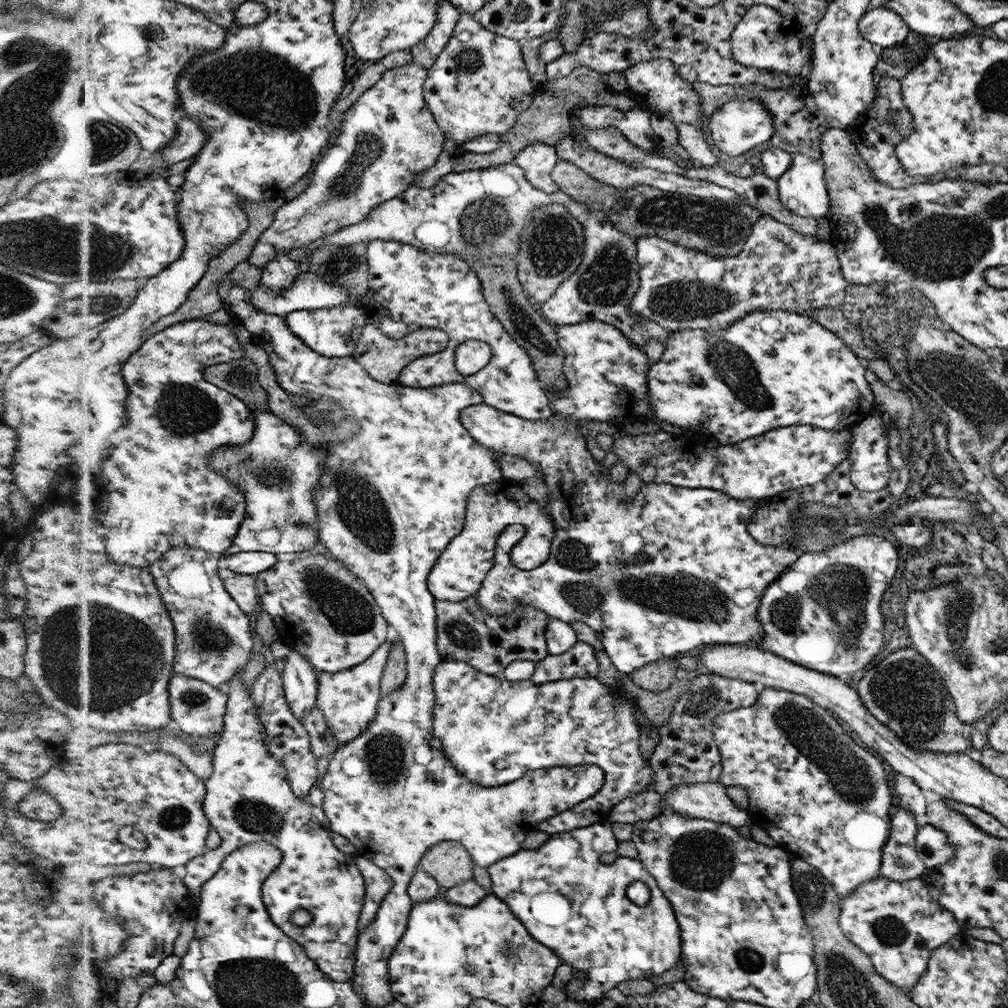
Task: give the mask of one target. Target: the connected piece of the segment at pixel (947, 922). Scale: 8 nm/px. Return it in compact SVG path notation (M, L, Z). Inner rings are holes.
M883 875L842 900L839 925L847 938L871 957L875 969L908 994L926 972L934 950L947 945L962 928L955 915L932 900L930 887L921 878L896 882Z

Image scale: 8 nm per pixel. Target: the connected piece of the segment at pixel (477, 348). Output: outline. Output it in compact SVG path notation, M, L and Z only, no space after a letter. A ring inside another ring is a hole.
M471 339L464 341L455 352L456 370L463 375L472 375L482 370L492 359L488 343Z

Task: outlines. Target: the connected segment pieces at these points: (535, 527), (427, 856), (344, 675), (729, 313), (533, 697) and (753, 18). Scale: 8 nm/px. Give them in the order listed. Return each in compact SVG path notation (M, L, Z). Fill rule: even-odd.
M502 476L498 483L477 486L467 498L466 521L462 532L450 542L447 549L435 562L428 576L428 586L435 598L441 601L460 602L476 595L483 580L493 568L496 536L500 530L517 522L523 529L522 546L516 547L513 559L522 570L532 570L548 560L551 554L552 537L555 537L555 519L543 505L525 491L521 480Z
M442 841L432 846L428 852L423 854L419 867L424 869L429 875L432 875L440 886L452 888L461 882L474 878L474 860L467 847L456 841Z
M385 642L372 653L362 665L358 665L344 672L320 674L320 696L317 708L327 715L328 726L335 742L340 746L354 741L362 733L366 733L368 726L374 722L380 701L382 700L382 677L387 668L391 654L391 642Z
M762 215L747 238L745 249L738 256L723 258L688 250L679 243L660 237L642 237L638 240L640 286L632 300L631 312L638 319L652 321L672 333L684 330L716 332L728 329L753 310L790 310L811 316L811 312L825 306L843 304L847 279L842 273L838 250L831 242L824 243L814 235L803 235L782 222Z
M451 661L440 662L438 669L436 670L436 698L440 698L440 702L436 702L436 738L438 738L443 746L443 753L447 755L447 759L459 770L461 775L464 775L471 783L476 783L478 786L486 788L499 787L502 785L508 785L511 782L518 781L519 778L526 776L528 772L533 770L552 768L560 766L580 766L594 764L602 767L605 771L605 781L599 794L595 797L588 798L587 801L580 802L574 809L565 810L563 813L556 815L555 817L548 818L546 821L542 821L537 826L538 830L548 833L549 835L554 833L568 832L575 828L582 828L586 826L592 826L596 823L607 822L610 817L611 811L615 809L621 801L626 798L632 798L634 794L643 792L643 789L648 789L652 786L652 777L654 777L654 770L648 761L643 759L639 749L639 737L640 737L640 722L638 721L638 714L644 713L641 708L638 708L634 702L623 698L623 696L616 695L615 690L610 686L600 683L598 679L572 679L562 680L556 682L548 682L544 684L534 683L531 681L508 681L500 676L483 674L482 671L476 670L476 667L469 666L466 662Z
M756 5L747 10L731 36L731 51L736 62L766 70L779 70L799 80L798 89L807 93L808 76L812 72L812 44L795 35L784 33L783 14L775 7Z

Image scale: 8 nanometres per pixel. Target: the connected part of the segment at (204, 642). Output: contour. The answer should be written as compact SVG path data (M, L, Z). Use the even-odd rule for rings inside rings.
M175 546L160 562L149 567L156 577L160 592L167 603L177 630L178 653L176 657L175 673L193 677L208 682L220 689L227 690L230 682L236 680L238 674L246 671L250 666L251 656L254 654L254 622L240 606L240 603L227 589L227 583L221 577L220 571L224 563L219 554L204 550L198 546Z

